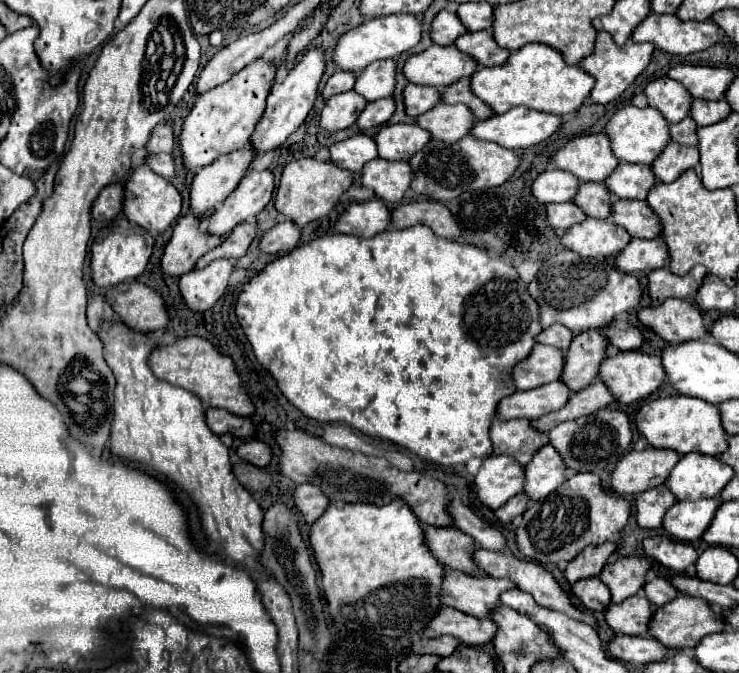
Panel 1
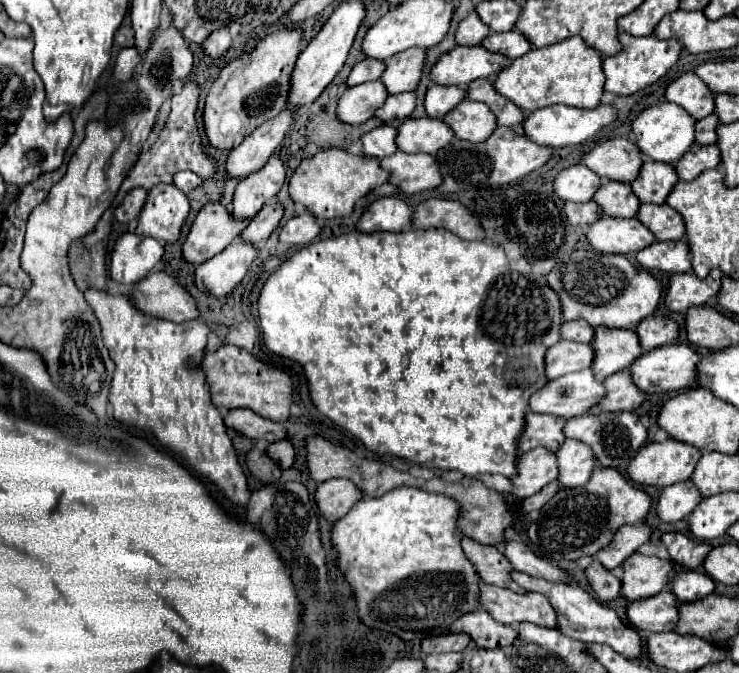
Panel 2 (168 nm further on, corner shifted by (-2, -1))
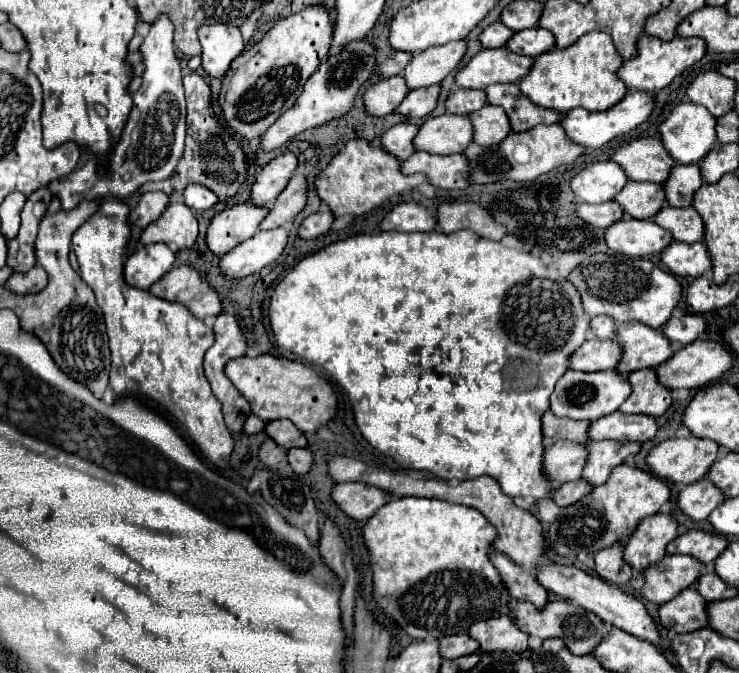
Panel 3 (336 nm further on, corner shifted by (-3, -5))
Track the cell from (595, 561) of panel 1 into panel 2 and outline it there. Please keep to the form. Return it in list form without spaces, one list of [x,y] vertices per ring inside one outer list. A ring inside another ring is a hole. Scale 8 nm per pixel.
[[[625,525],[621,527],[621,531],[617,531],[617,535],[611,539],[611,543],[607,547],[603,547],[601,551],[597,551],[595,559],[609,571],[613,571],[615,567],[619,567],[629,555],[635,553],[635,549],[643,543],[647,543],[651,535],[651,529],[647,525]]]

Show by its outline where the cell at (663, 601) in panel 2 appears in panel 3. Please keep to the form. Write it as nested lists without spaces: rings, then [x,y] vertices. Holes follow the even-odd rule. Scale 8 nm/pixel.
[[[688,587],[672,601],[664,603],[658,613],[664,627],[676,633],[686,633],[698,631],[708,625],[706,607],[708,607],[706,599],[702,599],[702,595],[694,587]]]

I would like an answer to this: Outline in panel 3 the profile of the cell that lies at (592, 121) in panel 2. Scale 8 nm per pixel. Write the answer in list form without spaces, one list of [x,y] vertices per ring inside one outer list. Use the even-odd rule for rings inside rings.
[[[628,91],[626,97],[610,107],[608,111],[600,111],[600,113],[592,113],[586,109],[572,109],[566,113],[566,119],[562,121],[562,127],[566,127],[566,133],[570,135],[570,139],[574,139],[576,143],[584,143],[584,147],[590,149],[598,149],[602,145],[606,145],[608,141],[612,141],[618,135],[626,135],[630,131],[634,131],[638,125],[646,123],[654,111],[654,95],[652,93],[644,93],[644,91]]]

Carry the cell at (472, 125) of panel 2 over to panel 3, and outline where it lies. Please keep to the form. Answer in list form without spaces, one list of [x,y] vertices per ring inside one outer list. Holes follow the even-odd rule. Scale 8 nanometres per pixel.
[[[486,105],[482,107],[482,111],[474,111],[470,119],[474,123],[474,143],[482,147],[502,143],[506,135],[512,131],[506,111],[496,105]]]

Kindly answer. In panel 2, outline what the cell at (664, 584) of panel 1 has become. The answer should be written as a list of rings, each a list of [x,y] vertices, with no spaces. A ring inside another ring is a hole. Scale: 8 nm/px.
[[[681,571],[671,579],[669,589],[681,603],[685,603],[713,593],[715,583],[701,571]]]

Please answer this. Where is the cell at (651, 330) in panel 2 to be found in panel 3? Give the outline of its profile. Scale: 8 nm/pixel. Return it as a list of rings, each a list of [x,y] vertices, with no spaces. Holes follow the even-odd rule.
[[[682,315],[682,317],[672,317],[666,323],[664,335],[678,343],[678,345],[688,345],[692,341],[696,341],[708,327],[708,321],[704,315]]]

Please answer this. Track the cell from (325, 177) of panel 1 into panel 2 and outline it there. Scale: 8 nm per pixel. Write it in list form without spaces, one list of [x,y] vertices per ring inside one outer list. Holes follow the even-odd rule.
[[[325,149],[299,163],[299,167],[289,179],[289,195],[293,203],[301,203],[319,221],[333,217],[347,217],[351,215],[357,199],[365,197],[373,187],[387,183],[387,179],[389,173],[379,167],[377,159],[351,155],[343,149]]]

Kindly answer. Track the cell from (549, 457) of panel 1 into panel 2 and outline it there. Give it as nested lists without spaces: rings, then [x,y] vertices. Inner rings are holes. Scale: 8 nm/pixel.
[[[567,439],[557,451],[557,467],[559,467],[557,481],[561,483],[561,487],[573,489],[589,481],[589,475],[595,467],[595,459],[589,447],[577,443],[575,439]]]

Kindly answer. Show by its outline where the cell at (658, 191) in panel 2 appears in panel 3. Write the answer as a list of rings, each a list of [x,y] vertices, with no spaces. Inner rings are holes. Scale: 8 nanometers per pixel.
[[[676,165],[670,173],[666,189],[666,203],[672,207],[690,207],[694,193],[704,185],[698,165]]]

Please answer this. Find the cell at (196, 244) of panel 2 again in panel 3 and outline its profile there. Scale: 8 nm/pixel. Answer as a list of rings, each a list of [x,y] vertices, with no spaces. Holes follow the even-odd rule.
[[[252,203],[234,205],[214,215],[206,233],[206,243],[210,251],[214,251],[216,255],[232,251],[236,245],[250,239],[258,231],[266,215],[268,215],[266,207],[258,207]]]

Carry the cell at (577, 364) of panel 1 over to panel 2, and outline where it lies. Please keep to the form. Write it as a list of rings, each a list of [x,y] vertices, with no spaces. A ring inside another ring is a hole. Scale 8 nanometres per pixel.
[[[597,327],[591,347],[595,353],[591,371],[597,381],[605,381],[609,375],[627,369],[643,353],[637,333],[631,329]]]

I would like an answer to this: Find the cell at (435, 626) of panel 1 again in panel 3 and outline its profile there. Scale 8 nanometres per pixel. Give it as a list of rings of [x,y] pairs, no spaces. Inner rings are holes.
[[[508,615],[488,619],[486,623],[474,623],[474,627],[470,627],[470,635],[480,643],[480,649],[484,653],[492,651],[524,653],[528,649],[528,635],[520,631],[514,619],[510,619]]]

